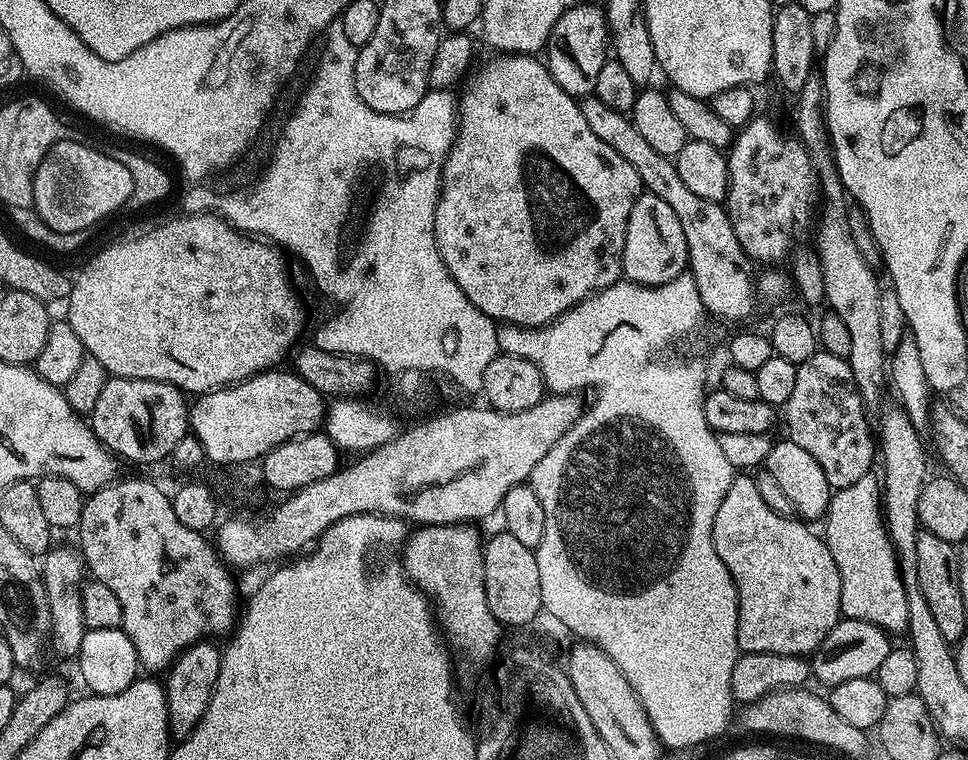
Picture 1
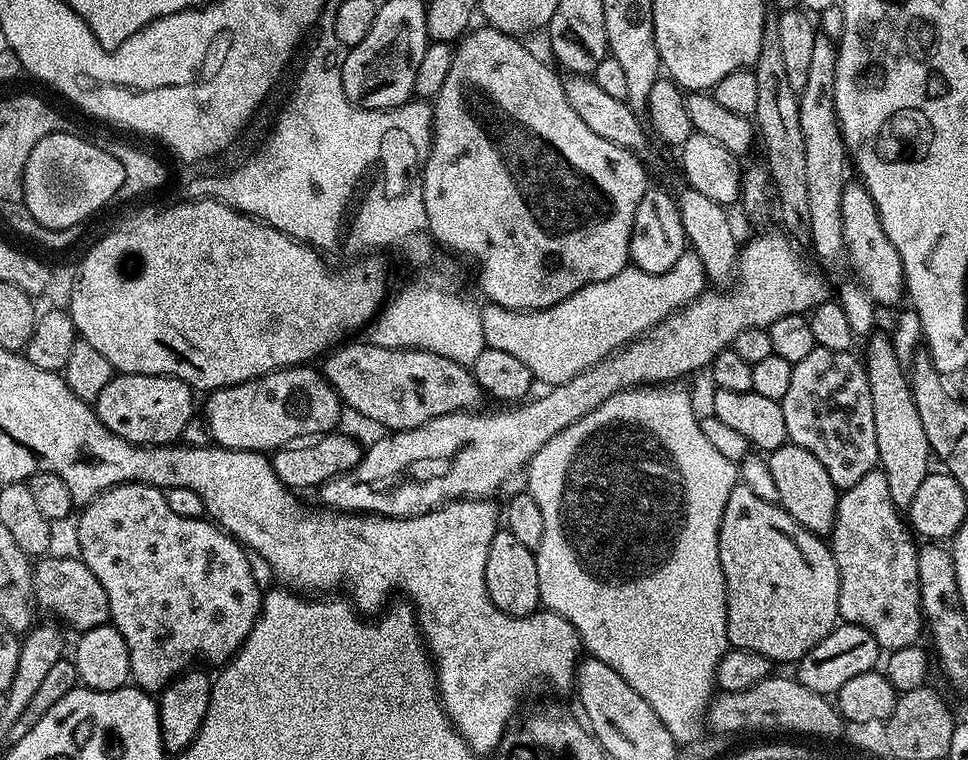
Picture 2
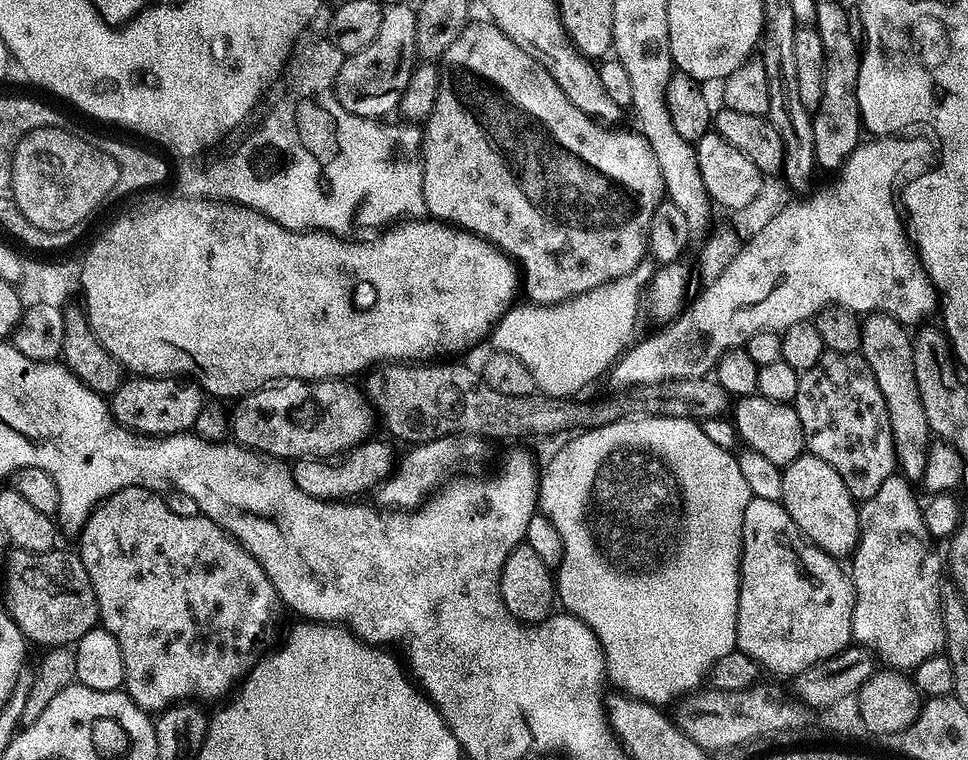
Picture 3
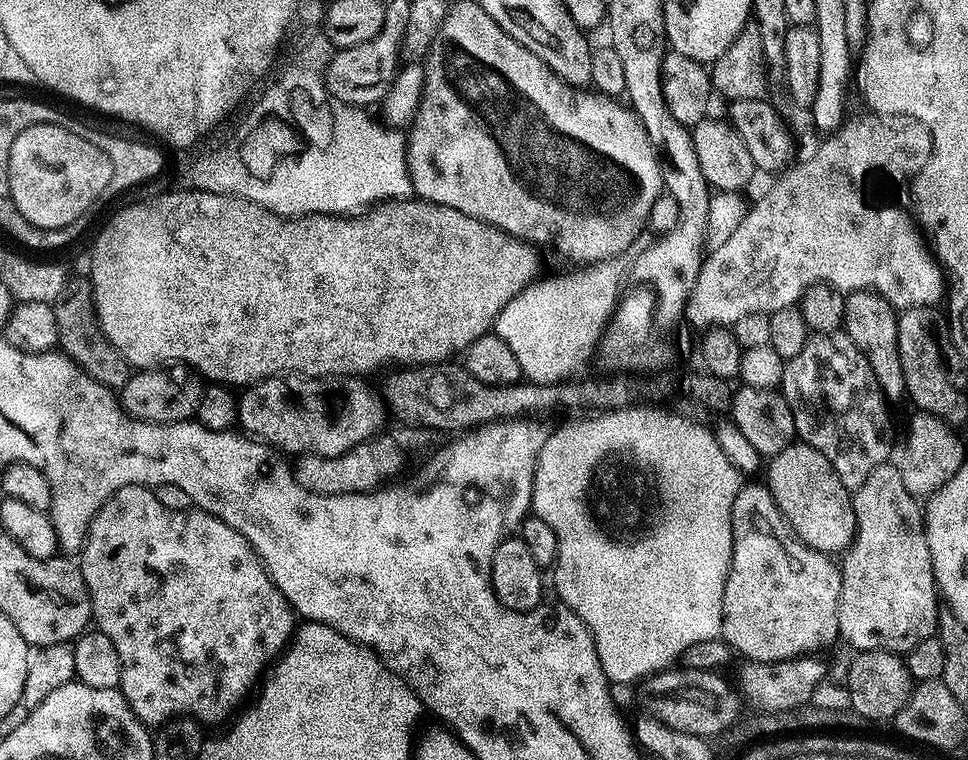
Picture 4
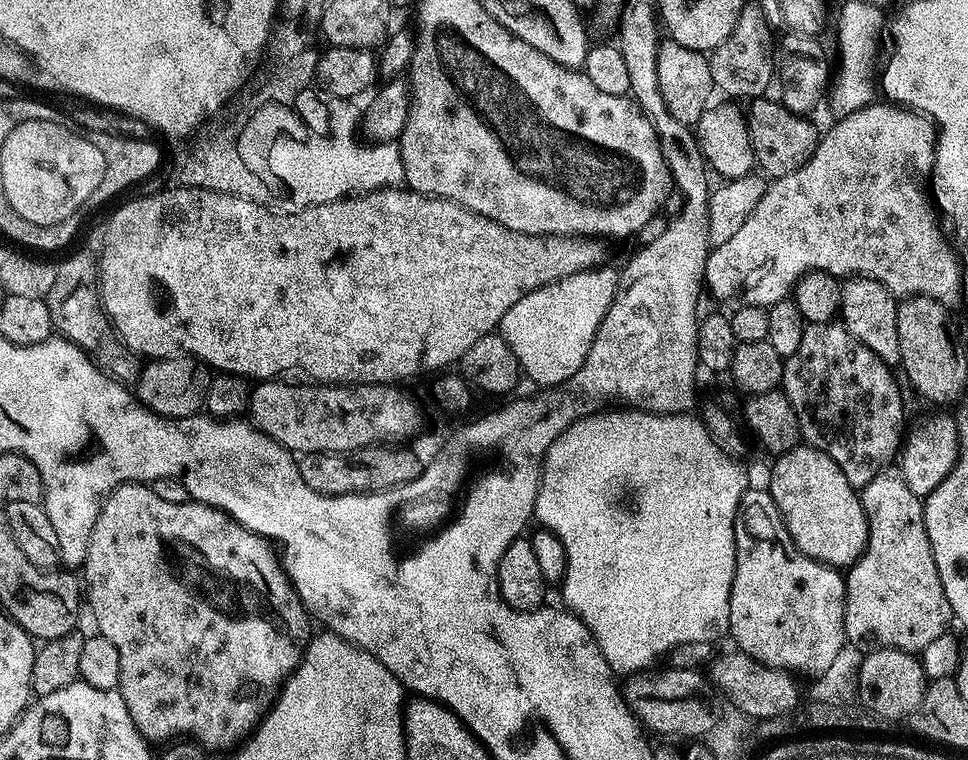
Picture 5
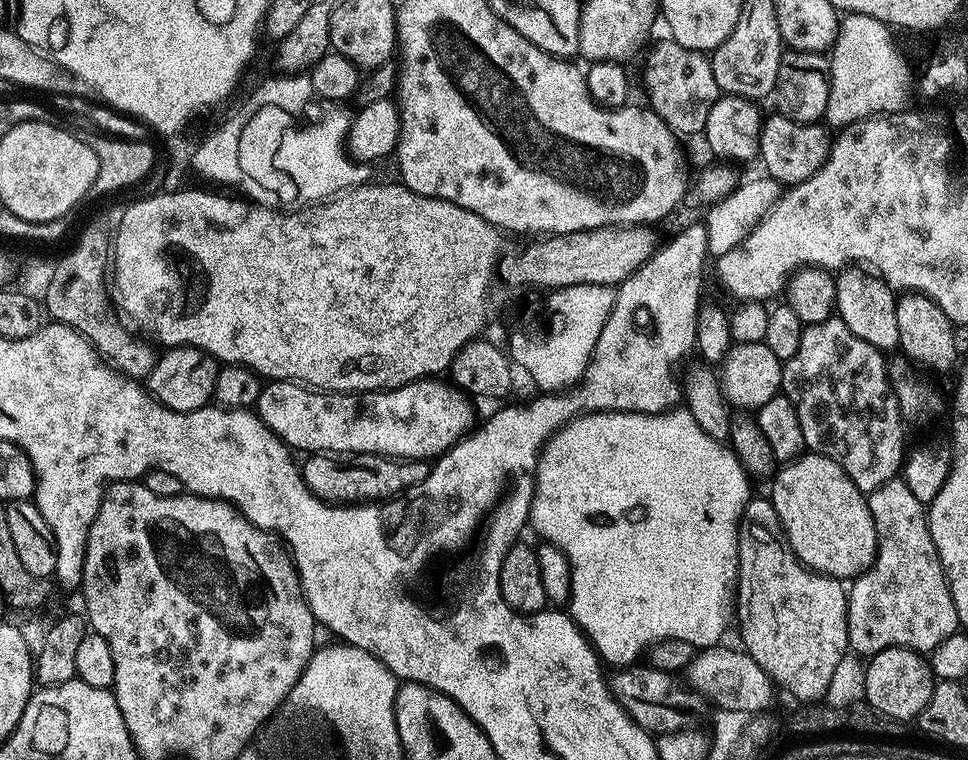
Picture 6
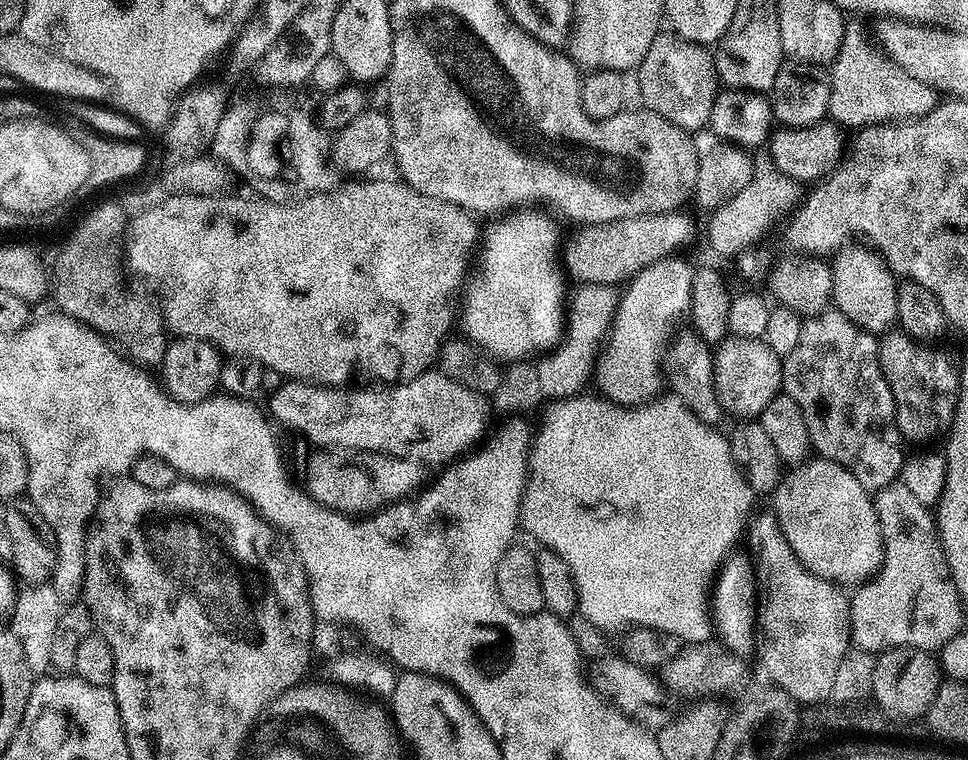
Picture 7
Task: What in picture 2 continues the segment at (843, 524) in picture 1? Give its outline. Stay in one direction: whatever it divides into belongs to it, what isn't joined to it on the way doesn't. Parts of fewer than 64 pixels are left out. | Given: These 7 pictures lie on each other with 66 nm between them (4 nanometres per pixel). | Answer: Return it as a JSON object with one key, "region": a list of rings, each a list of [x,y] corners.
{"region":[[[900,544],[900,552],[847,552],[842,546],[835,549],[835,564],[840,574],[837,607],[844,608],[847,621],[867,629],[881,649],[900,651],[915,641],[914,629],[922,616],[917,556],[914,544]]]}

